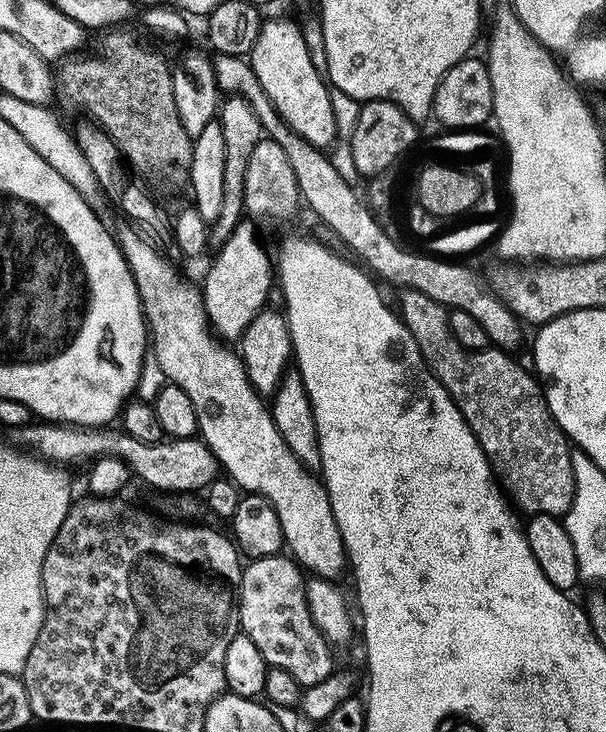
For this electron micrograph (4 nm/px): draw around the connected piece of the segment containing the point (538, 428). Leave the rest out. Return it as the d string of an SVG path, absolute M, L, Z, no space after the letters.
M413 288L401 293L400 319L416 339L424 363L432 369L449 398L464 404L460 413L472 425L472 433L488 456L493 473L502 481L503 491L509 497L520 496L515 507L520 509L528 504L528 514L563 517L576 497L573 449L552 419L541 381L529 369L528 373L515 355L495 346L484 347L484 360L456 360L456 356L464 356L464 348L450 330L449 309Z

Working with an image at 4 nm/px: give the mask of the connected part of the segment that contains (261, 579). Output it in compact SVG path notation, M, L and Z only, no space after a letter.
M277 554L248 560L240 574L238 599L240 632L248 636L254 646L258 646L269 666L286 670L286 674L291 674L304 688L314 686L332 675L333 649L310 614L306 576L291 555Z

